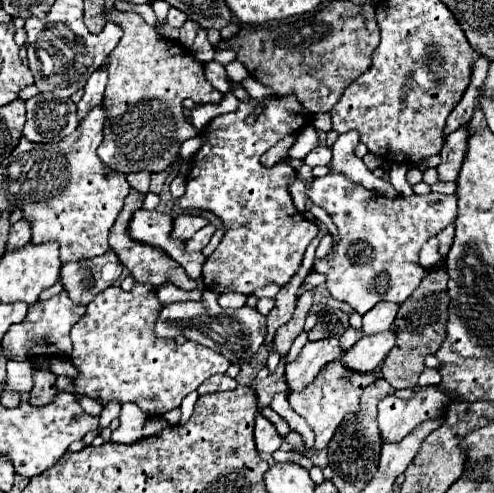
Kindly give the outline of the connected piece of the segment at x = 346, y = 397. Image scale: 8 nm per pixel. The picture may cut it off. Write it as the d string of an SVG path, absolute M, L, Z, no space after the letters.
M329 362L329 366L325 366L321 370L321 374L303 392L289 394L289 402L291 402L293 410L297 414L301 414L315 432L315 450L327 448L341 418L345 418L345 414L349 414L349 412L351 414L357 412L357 402L359 402L363 390L373 382L373 378L377 378L377 374L353 374L351 370L345 370L343 364Z

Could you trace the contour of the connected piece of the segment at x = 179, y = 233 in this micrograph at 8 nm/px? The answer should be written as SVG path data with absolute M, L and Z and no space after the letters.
M179 214L175 218L175 226L173 226L173 238L183 238L189 240L197 230L201 230L203 226L207 226L207 218L203 216L195 216L195 214Z

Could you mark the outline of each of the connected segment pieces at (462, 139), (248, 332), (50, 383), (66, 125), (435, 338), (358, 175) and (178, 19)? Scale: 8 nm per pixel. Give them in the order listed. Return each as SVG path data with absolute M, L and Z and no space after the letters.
M455 130L453 134L449 134L449 140L445 142L443 150L439 152L441 156L441 164L437 166L439 172L439 180L441 182L449 182L449 180L457 180L461 162L465 158L465 146L467 146L467 136L469 130Z
M209 290L209 300L201 298L197 302L173 302L165 306L159 314L159 320L155 324L155 334L165 338L175 338L179 334L187 336L189 340L195 340L219 354L223 354L231 364L245 364L255 358L259 352L265 336L267 336L267 324L265 316L259 314L251 306L243 306L237 310L225 310L217 304L217 294Z
M37 370L35 374L35 386L31 390L31 406L47 406L53 402L53 398L59 394L57 386L55 386L57 376L51 374L49 370Z
M45 92L29 98L25 106L27 122L23 136L29 142L59 142L79 126L77 106L71 98L57 98L53 92Z
M445 264L427 270L425 278L421 280L421 286L399 306L397 318L393 322L393 332L397 334L397 344L389 352L389 356L383 362L381 376L395 388L413 388L417 386L419 374L425 368L425 356L435 354L447 332L447 320L449 320L449 294L447 294L447 268Z
M357 134L357 138L349 138L349 136L337 138L337 142L333 144L331 170L349 176L353 182L359 182L361 186L365 186L373 192L379 192L385 198L397 198L399 194L395 192L391 182L373 176L373 172L363 164L363 160L353 154L357 142L359 142L359 134Z
M169 8L169 14L167 14L167 22L169 22L171 26L175 26L175 28L181 28L181 26L183 26L187 20L189 20L189 16L187 16L187 14L179 12L177 8Z

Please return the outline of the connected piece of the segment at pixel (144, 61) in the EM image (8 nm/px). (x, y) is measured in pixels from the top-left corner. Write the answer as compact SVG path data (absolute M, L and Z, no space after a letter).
M105 8L105 20L121 26L123 36L107 58L107 88L103 106L107 110L107 122L103 130L103 142L97 150L103 164L111 166L117 172L131 174L131 172L163 172L167 166L171 166L179 158L179 148L185 140L195 136L193 126L183 114L183 100L199 100L199 104L219 104L223 100L223 94L215 90L203 72L203 64L179 42L171 42L165 38L159 38L155 28L151 28L139 14L135 12L119 12L115 8Z

